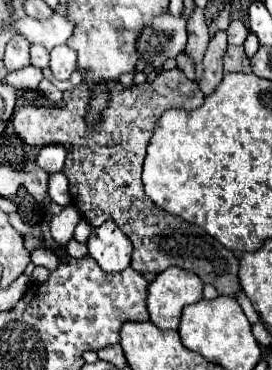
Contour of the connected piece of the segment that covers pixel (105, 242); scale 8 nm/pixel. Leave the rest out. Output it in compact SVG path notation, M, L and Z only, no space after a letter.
M112 221L96 227L86 245L90 257L94 257L106 273L118 273L130 267L132 243Z

